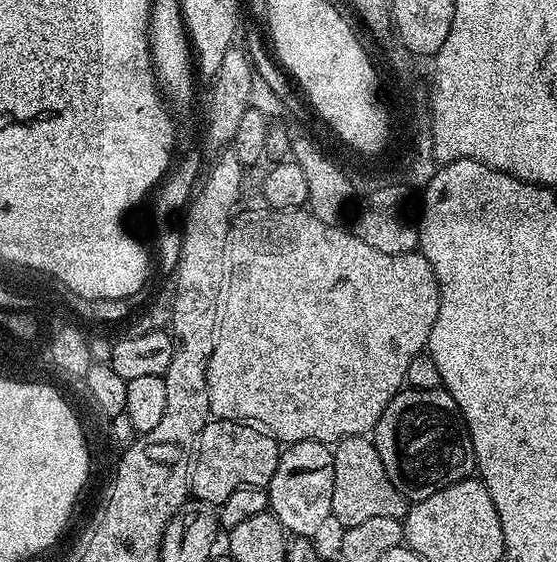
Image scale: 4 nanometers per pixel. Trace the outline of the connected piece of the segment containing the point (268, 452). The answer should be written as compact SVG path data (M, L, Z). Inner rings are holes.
M206 421L203 431L197 436L197 444L189 470L189 492L196 500L206 501L219 507L231 491L239 487L268 486L275 467L279 467L282 446L276 437L264 429L243 421Z

